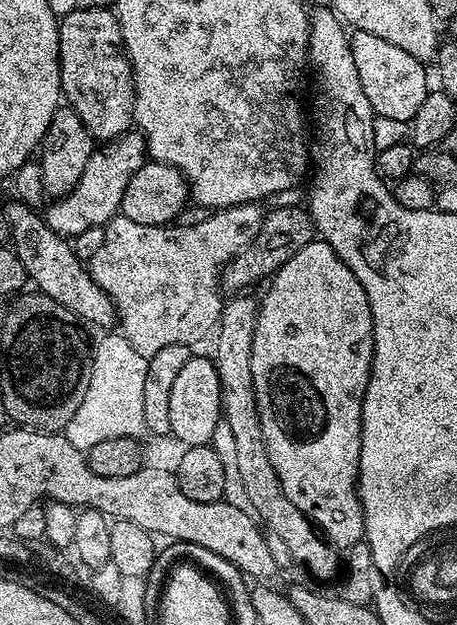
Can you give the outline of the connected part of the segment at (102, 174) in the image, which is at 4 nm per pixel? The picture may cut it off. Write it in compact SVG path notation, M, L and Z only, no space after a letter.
M138 129L126 131L117 141L108 142L92 150L89 165L85 165L85 173L77 181L77 185L70 191L58 196L45 218L49 226L57 234L64 237L74 237L85 233L90 227L103 227L120 214L125 197L125 185L129 185L129 177L141 169L143 163L148 162L147 139Z

